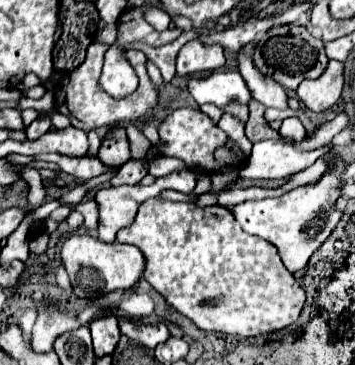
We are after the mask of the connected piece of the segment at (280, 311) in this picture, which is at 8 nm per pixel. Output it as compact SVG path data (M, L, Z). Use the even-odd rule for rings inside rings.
M148 199L140 205L130 227L118 231L118 243L136 245L146 257L144 279L184 317L194 321L204 331L216 331L238 337L266 335L292 325L306 303L306 291L284 267L278 249L240 229L232 211L220 205L198 207L194 203L174 203L162 199Z

